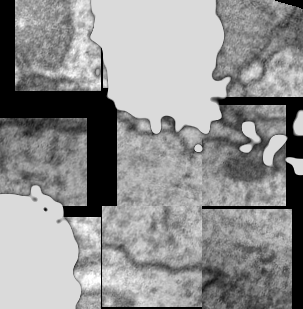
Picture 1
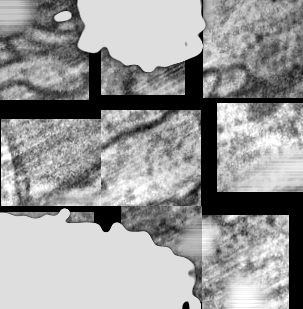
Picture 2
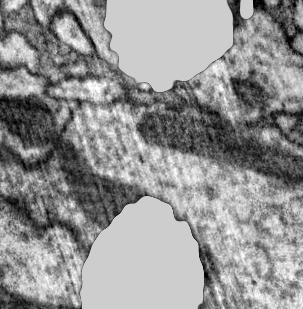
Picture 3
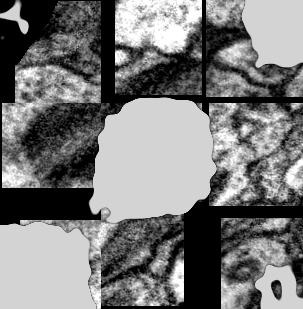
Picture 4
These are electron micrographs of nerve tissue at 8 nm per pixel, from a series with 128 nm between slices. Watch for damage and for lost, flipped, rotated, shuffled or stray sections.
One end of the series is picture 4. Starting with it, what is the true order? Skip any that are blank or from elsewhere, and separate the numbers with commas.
4, 3, 2, 1

